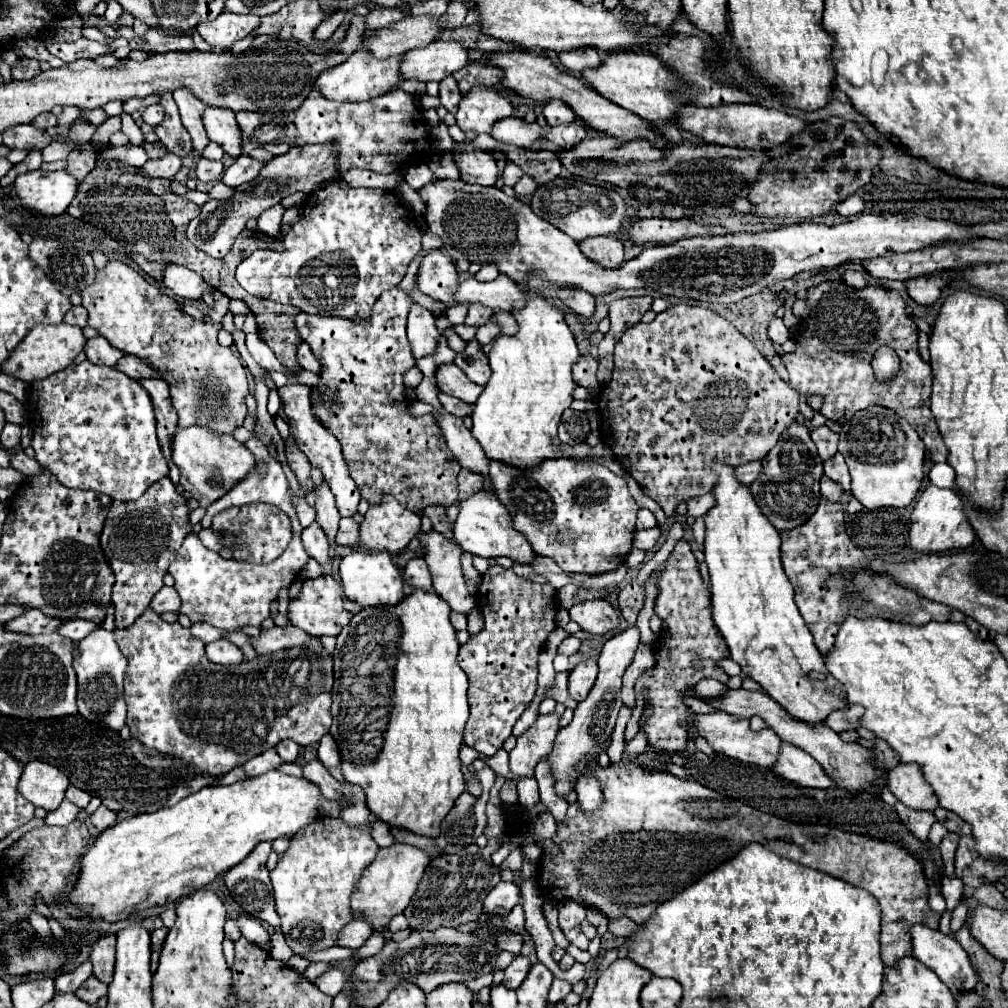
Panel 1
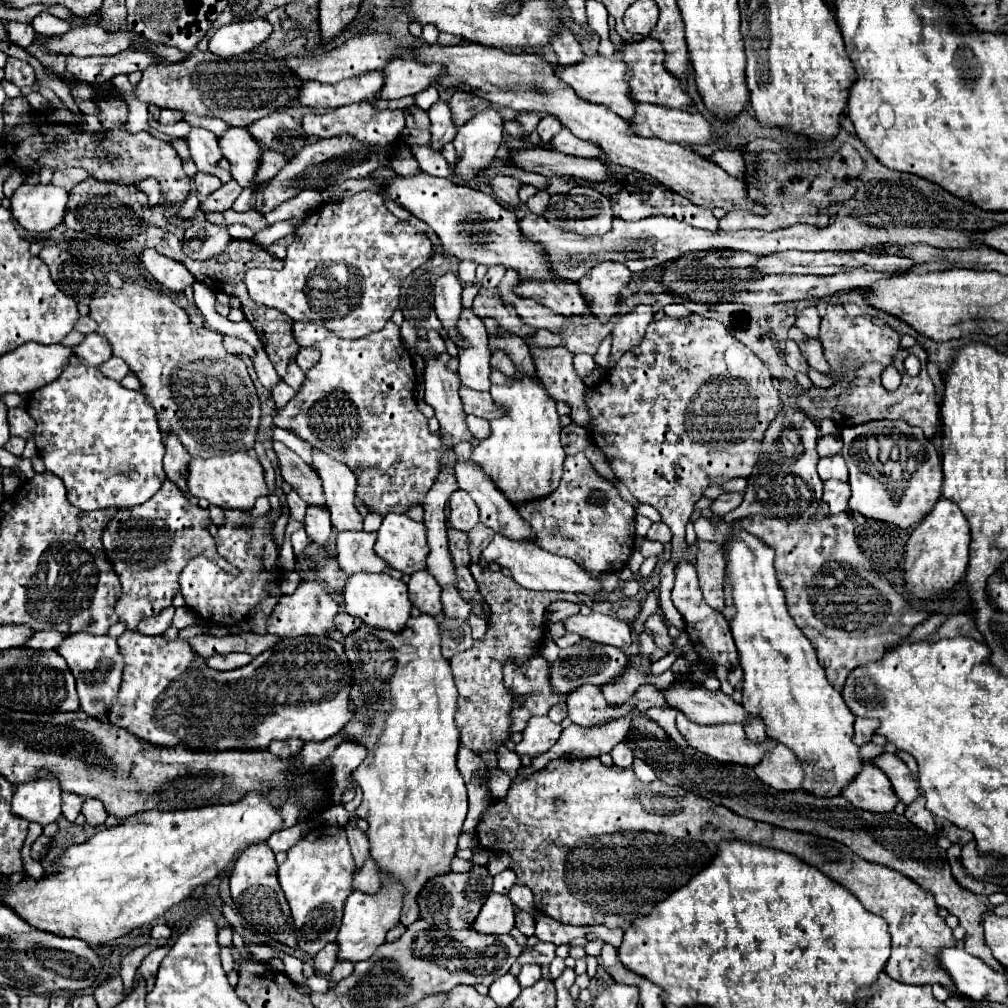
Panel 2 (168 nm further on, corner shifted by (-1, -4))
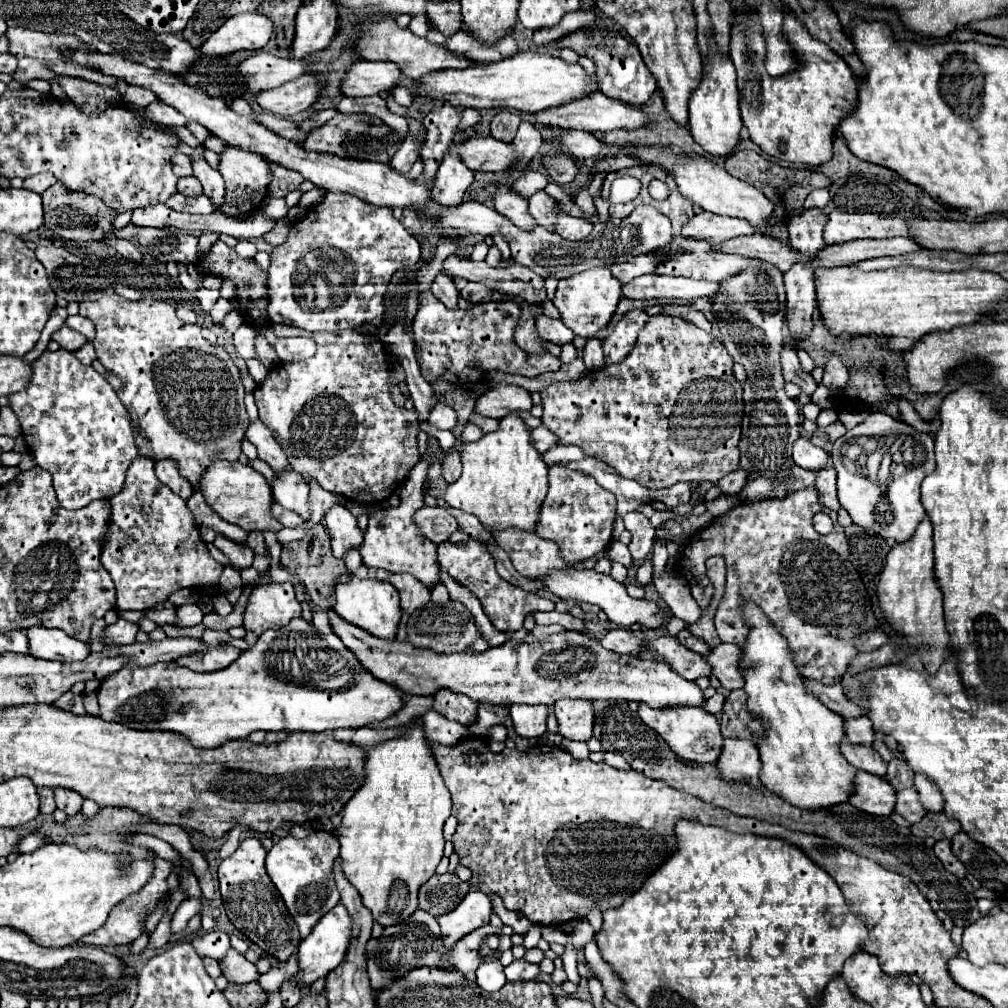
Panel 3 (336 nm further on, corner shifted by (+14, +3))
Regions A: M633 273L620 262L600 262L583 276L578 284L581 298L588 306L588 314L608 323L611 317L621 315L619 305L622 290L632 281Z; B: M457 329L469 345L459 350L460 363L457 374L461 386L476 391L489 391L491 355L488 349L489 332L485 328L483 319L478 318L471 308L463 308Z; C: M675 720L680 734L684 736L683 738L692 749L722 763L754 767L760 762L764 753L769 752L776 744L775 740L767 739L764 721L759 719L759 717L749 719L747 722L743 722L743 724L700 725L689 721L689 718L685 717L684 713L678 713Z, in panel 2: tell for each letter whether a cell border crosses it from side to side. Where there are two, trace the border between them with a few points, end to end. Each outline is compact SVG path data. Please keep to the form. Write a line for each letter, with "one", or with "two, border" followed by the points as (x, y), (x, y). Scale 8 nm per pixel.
A: one
B: one
C: two, border (743, 724), (742, 727), (745, 735), (752, 741), (761, 742), (767, 739)

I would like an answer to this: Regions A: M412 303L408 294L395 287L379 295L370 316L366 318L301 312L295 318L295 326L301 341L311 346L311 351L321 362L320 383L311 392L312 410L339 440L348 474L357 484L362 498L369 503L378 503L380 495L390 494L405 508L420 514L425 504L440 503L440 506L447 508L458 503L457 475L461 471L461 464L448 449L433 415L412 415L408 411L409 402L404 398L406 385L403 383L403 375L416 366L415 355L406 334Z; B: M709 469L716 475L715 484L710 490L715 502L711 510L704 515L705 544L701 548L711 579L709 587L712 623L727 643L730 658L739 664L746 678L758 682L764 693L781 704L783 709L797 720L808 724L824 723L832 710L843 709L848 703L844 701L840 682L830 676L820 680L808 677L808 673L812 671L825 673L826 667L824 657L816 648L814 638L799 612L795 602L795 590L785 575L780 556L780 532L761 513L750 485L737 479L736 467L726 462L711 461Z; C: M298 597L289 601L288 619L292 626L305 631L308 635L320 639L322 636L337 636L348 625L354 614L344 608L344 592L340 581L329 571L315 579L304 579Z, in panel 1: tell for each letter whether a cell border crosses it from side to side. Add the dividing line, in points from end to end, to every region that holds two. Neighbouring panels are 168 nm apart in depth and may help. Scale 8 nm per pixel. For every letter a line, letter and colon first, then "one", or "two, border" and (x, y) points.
A: one
B: one
C: one

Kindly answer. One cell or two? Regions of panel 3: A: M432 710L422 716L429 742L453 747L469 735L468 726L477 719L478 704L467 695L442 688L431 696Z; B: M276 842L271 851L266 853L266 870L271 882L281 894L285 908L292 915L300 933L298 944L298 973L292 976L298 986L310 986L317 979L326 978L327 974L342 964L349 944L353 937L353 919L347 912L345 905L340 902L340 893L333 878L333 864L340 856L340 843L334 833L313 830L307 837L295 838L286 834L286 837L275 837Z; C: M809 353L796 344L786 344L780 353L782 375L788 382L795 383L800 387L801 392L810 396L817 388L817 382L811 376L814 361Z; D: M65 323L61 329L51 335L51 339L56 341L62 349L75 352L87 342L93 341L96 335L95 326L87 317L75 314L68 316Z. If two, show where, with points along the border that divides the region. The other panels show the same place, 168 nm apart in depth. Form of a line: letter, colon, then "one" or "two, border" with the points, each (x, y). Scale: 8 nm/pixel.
A: two, border (432, 710), (436, 710), (450, 720), (467, 726)
B: two, border (339, 902), (318, 921), (301, 940)
C: two, border (793, 346), (800, 366), (810, 373)
D: two, border (65, 324), (80, 332), (88, 341)

